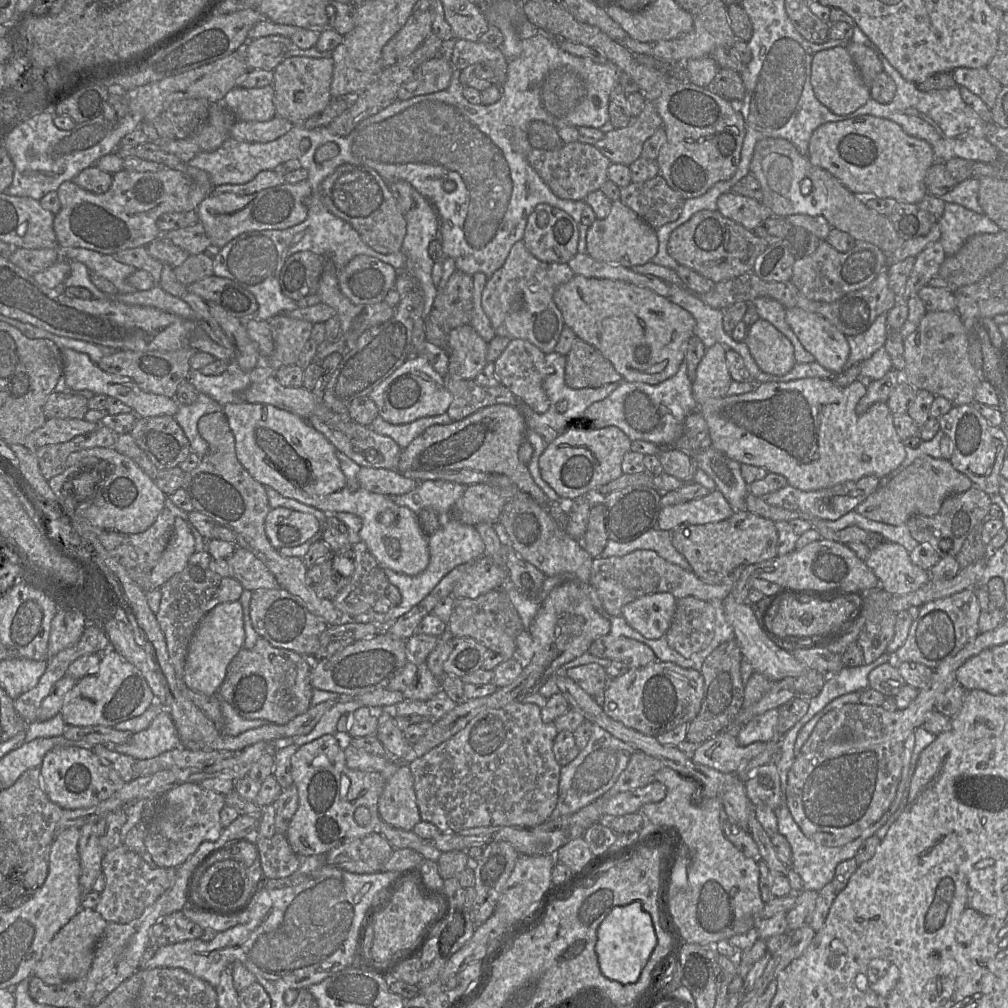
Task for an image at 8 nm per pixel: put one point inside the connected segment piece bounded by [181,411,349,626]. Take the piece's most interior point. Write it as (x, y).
(219, 487)

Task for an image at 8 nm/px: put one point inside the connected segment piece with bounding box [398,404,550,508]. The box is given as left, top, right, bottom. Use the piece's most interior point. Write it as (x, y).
(488, 441)

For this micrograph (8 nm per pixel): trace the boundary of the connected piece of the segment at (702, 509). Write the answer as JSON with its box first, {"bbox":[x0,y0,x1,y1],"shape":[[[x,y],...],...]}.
{"bbox":[657,489,733,531],"shape":[[[716,489],[703,497],[662,507],[657,526],[659,529],[672,531],[682,523],[699,525],[719,522],[733,514],[729,502]]]}

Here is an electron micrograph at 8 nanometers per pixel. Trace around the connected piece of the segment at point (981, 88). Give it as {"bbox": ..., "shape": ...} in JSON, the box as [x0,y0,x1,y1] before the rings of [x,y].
{"bbox":[952,68,1002,109],"shape":[[[957,68],[952,72],[957,86],[966,87],[991,109],[1002,89],[986,68]]]}

